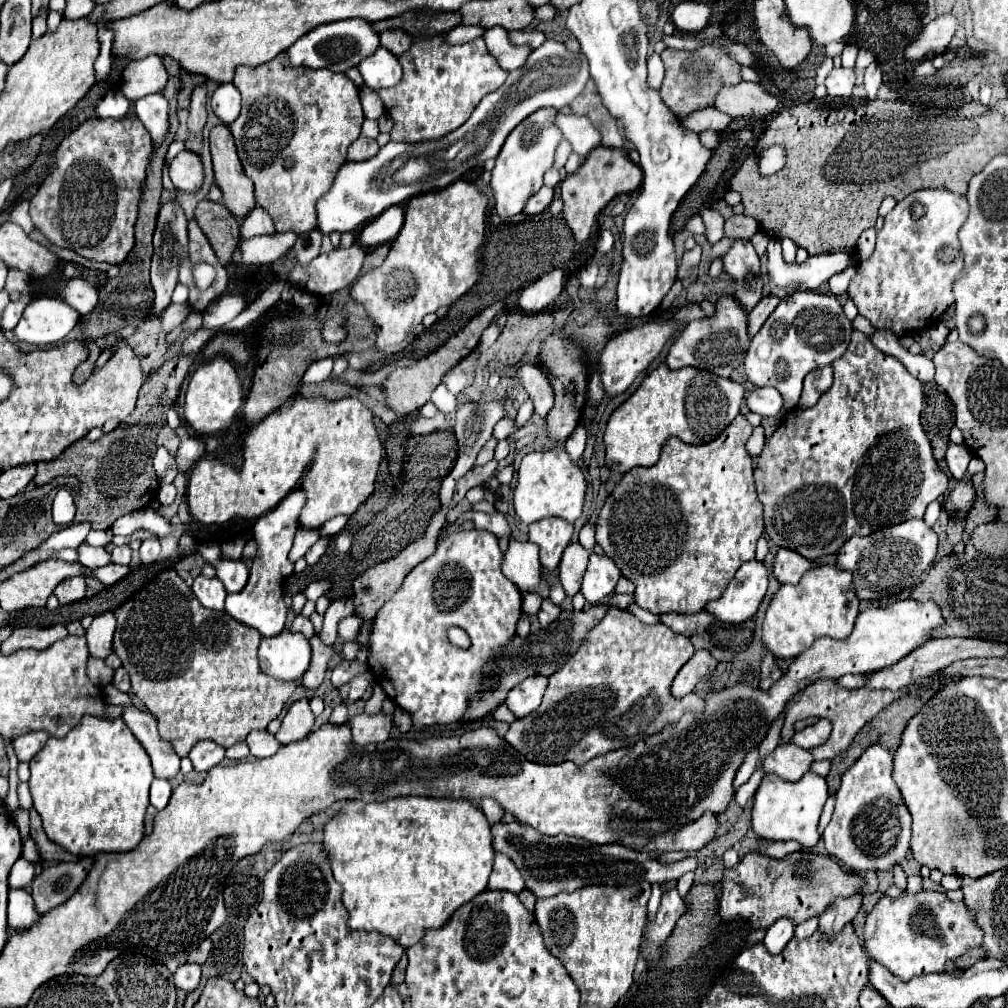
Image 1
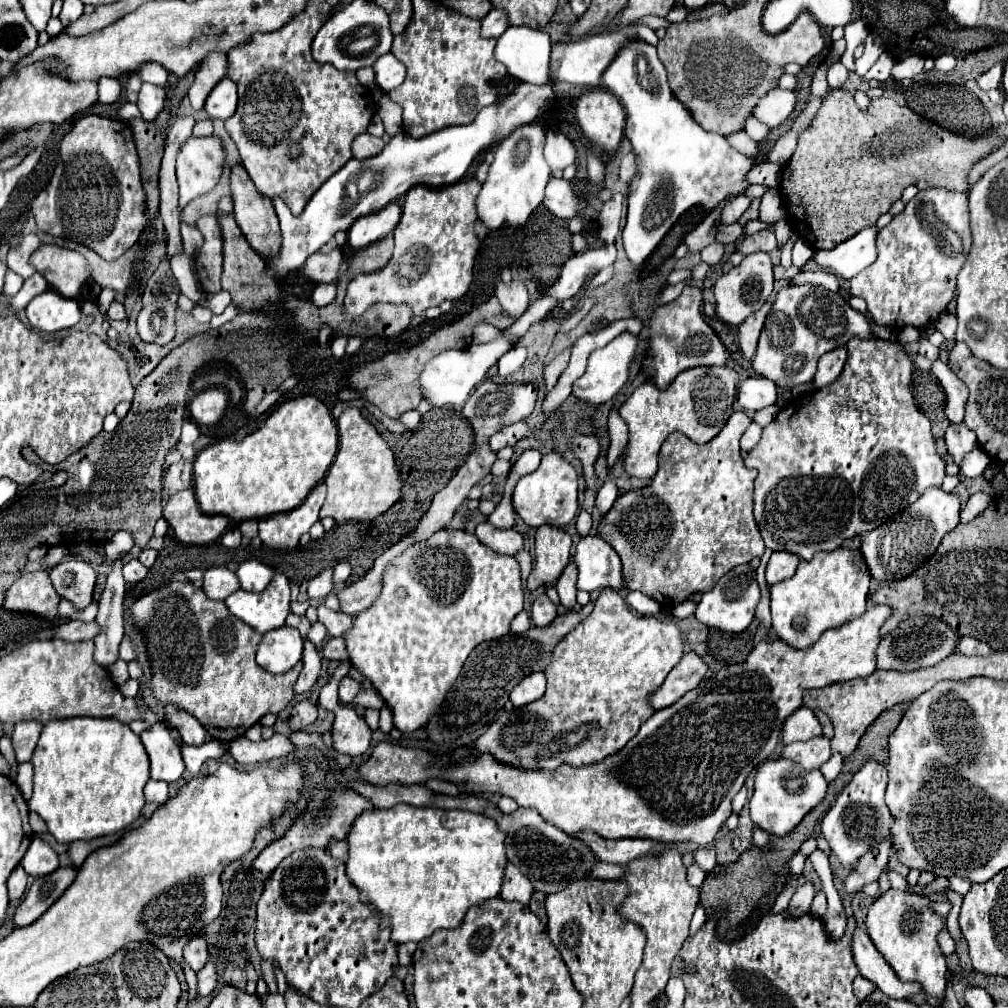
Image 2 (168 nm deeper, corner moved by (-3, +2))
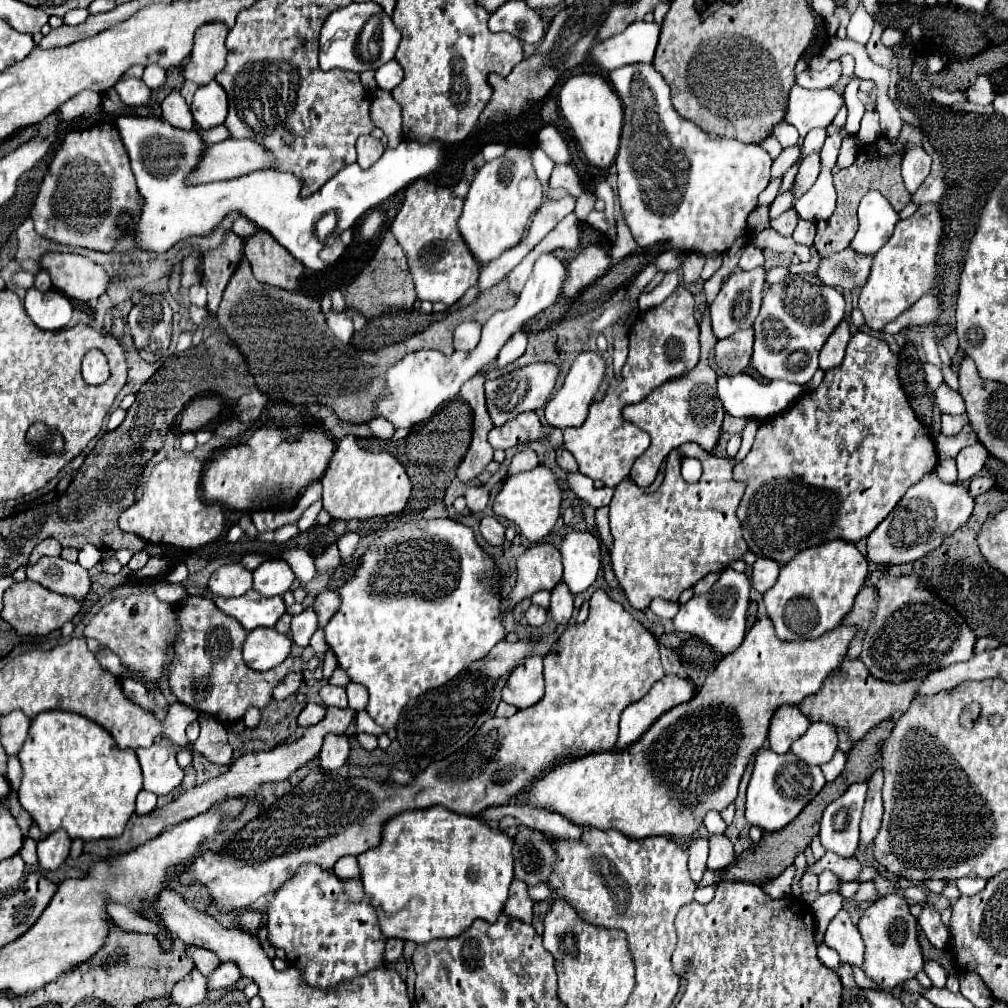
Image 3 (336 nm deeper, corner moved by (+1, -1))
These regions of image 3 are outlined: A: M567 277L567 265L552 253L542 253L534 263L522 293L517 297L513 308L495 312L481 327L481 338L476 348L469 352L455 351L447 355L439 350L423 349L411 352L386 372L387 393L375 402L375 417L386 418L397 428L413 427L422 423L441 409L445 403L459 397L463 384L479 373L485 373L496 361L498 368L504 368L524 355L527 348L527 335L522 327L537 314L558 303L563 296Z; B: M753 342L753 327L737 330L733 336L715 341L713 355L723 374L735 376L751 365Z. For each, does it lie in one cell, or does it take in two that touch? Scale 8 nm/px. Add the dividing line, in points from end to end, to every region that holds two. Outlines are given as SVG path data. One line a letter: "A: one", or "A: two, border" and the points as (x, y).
A: two, border (521, 330), (516, 331), (501, 346), (496, 360)
B: one

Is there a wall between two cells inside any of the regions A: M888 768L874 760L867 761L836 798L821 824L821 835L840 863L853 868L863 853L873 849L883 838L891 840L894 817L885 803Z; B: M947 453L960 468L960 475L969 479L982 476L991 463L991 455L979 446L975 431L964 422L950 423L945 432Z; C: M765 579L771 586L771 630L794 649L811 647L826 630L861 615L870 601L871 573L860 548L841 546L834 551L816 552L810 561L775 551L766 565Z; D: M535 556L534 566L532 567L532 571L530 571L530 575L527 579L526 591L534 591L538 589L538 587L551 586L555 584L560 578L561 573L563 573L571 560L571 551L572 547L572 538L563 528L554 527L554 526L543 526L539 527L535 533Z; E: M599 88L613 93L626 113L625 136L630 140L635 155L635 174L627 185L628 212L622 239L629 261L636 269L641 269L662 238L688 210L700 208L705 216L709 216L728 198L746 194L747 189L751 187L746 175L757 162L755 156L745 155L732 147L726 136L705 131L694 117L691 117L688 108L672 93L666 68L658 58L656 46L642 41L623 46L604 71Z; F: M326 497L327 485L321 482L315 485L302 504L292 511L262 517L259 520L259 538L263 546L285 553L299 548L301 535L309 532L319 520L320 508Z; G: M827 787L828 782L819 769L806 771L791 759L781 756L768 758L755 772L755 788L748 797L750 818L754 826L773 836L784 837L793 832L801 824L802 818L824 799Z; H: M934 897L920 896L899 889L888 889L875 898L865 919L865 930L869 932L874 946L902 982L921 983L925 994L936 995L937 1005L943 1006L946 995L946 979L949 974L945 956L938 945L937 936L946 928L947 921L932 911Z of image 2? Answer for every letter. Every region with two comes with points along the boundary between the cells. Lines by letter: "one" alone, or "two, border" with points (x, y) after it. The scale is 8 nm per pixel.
A: one
B: two, border (978, 446), (970, 450), (957, 464)
C: two, border (800, 560), (795, 571), (789, 577), (771, 586)
D: one
E: one
F: one
G: one
H: one

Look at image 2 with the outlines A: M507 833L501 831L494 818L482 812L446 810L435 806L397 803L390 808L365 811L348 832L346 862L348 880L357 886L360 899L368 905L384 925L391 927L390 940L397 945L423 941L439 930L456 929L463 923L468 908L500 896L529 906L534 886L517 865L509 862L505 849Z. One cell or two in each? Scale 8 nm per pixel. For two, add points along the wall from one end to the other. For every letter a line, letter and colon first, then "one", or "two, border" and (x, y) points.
A: two, border (508, 861), (504, 867), (499, 895)

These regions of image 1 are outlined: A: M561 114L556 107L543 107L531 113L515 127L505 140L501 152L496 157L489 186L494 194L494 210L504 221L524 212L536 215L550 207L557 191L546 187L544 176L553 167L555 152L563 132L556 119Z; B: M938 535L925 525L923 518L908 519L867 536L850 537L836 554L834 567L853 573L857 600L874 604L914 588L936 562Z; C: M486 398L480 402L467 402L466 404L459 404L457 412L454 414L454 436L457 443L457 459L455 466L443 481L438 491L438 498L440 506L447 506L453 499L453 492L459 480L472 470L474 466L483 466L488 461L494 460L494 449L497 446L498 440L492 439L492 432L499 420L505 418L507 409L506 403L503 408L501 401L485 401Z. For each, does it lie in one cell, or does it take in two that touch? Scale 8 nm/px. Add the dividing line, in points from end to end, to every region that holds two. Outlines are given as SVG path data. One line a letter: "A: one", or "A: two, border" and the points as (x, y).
A: two, border (543, 183), (525, 201), (522, 211)
B: one
C: two, border (491, 438), (476, 454), (473, 462), (474, 465)

